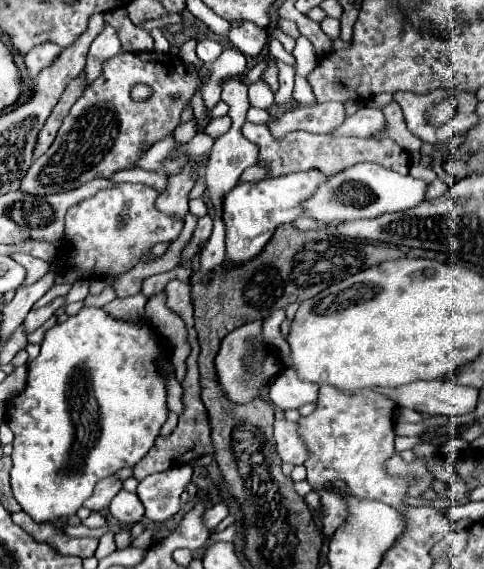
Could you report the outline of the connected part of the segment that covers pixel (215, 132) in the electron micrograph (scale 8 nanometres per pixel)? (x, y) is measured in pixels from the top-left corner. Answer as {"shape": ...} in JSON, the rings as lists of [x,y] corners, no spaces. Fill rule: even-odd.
{"shape":[[[223,116],[223,118],[211,118],[211,122],[209,122],[209,126],[205,128],[205,132],[207,132],[209,136],[217,138],[217,136],[221,136],[223,132],[227,132],[229,128],[231,128],[231,118],[229,118],[229,116]]]}

